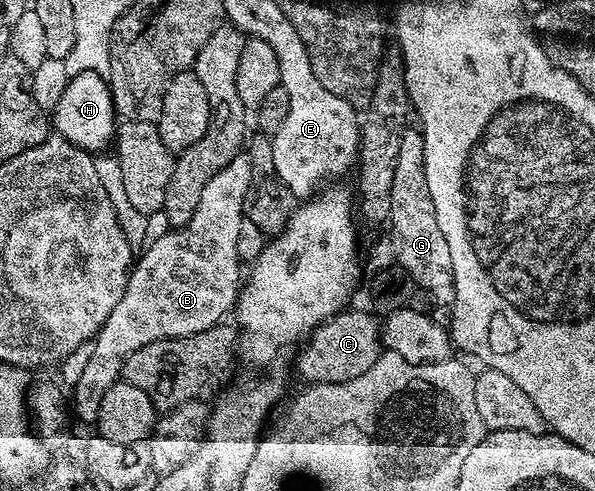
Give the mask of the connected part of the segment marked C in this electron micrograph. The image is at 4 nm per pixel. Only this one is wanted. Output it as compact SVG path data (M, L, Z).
M343 310L331 320L324 321L301 345L298 372L306 379L307 385L352 382L352 378L368 374L368 370L372 370L379 356L383 355L384 345L380 339L379 321L374 321L375 317L369 311L350 311Z

